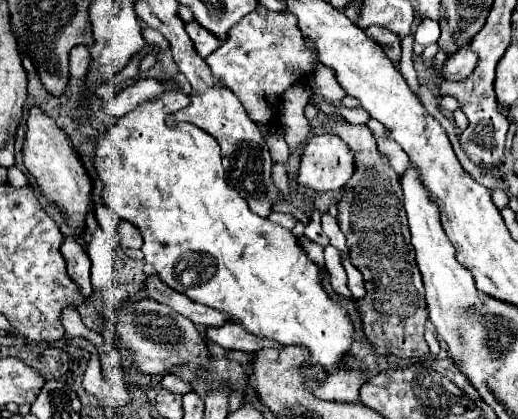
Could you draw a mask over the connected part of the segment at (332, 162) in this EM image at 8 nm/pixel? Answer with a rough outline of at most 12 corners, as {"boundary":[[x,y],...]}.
{"boundary":[[330,133],[300,151],[298,185],[342,189],[354,173],[348,145]]}

